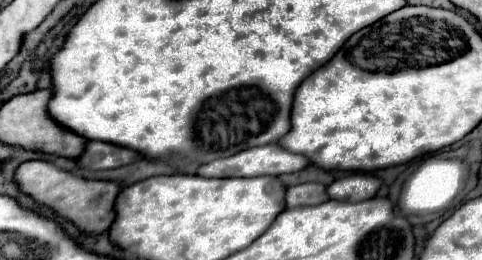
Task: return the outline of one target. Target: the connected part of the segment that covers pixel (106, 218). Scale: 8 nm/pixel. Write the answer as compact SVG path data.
M26 161L16 169L16 181L20 189L28 195L32 195L36 201L50 205L60 215L72 219L80 229L86 229L90 233L100 233L108 229L114 221L114 201L120 193L118 181L90 181L82 179L70 171L58 169L52 161Z

